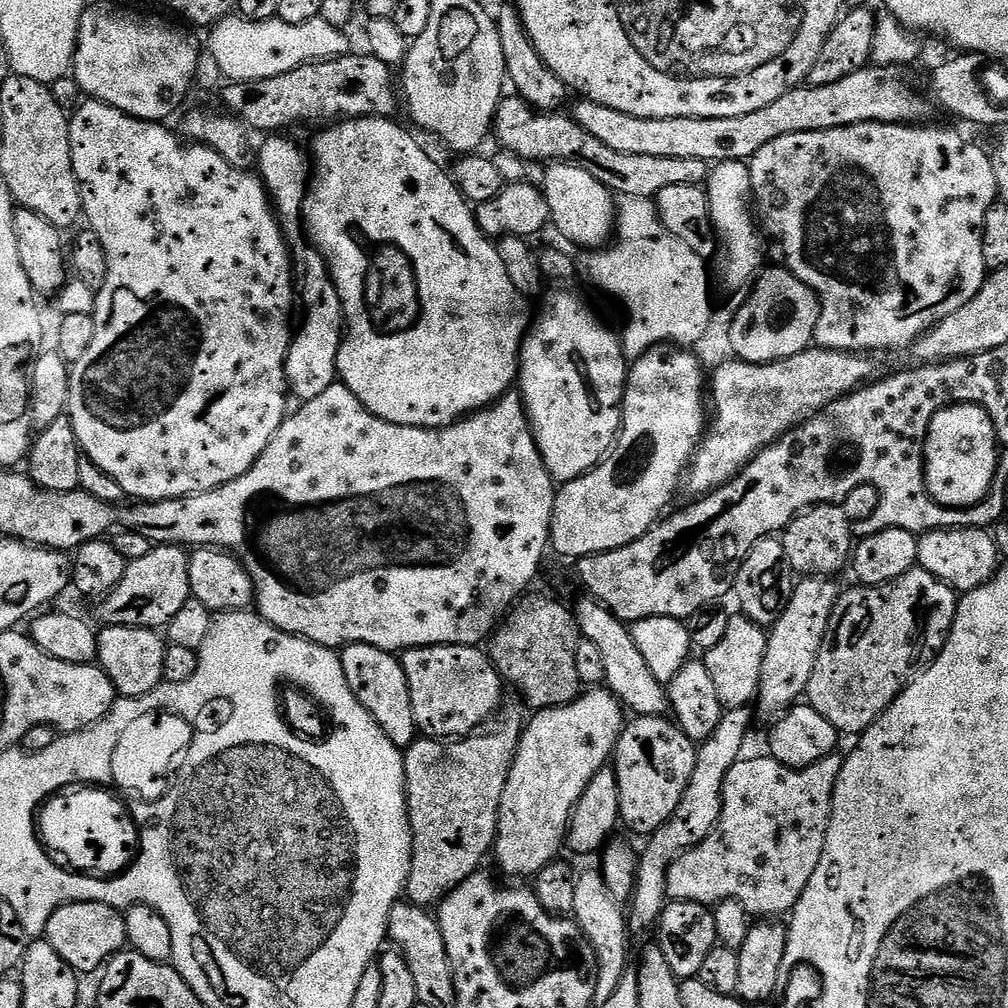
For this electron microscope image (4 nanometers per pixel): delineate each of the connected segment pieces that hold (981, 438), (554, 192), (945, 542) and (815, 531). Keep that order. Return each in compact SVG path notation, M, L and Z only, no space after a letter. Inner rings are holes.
M961 406L951 410L942 410L934 418L930 427L930 439L926 443L927 453L927 485L934 497L943 505L955 505L961 510L971 509L974 503L986 494L987 487L993 481L999 460L999 444L996 442L996 431L993 420L981 407Z
M552 162L544 172L542 191L550 206L550 224L572 244L587 250L599 250L613 239L618 215L618 200L594 174L573 164Z
M939 528L925 532L916 542L916 563L958 594L974 590L990 580L1002 564L990 533L988 528Z
M843 503L818 504L807 512L795 516L782 533L784 553L788 566L793 573L801 577L823 576L831 577L840 567L849 563L854 551L852 540L852 516L844 509Z

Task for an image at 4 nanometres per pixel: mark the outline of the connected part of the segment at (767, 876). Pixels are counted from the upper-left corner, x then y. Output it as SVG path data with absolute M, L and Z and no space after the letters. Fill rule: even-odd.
M833 754L822 758L816 764L811 764L805 768L791 768L782 762L772 759L771 755L756 756L753 760L742 758L734 766L730 766L728 783L724 786L724 815L716 829L709 834L698 846L682 853L678 859L672 863L668 871L666 886L668 887L668 900L684 902L702 903L707 906L715 906L723 900L736 900L740 903L749 917L752 918L780 918L780 915L791 913L792 909L802 898L810 878L814 878L814 870L818 870L818 862L822 858L822 850L826 846L826 830L830 826L830 814L832 813L832 795L834 786L838 782L838 774L844 765L843 759L839 755Z

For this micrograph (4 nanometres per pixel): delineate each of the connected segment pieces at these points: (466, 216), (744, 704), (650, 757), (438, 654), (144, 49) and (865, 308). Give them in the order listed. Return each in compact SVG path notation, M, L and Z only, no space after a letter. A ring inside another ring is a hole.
M357 116L341 119L325 127L328 128L325 132L317 134L316 141L310 147L314 167L310 172L305 201L306 234L312 247L322 254L344 307L345 333L336 363L339 383L346 385L354 398L358 398L358 402L370 410L370 414L386 422L394 422L398 426L441 429L471 413L479 412L489 404L495 404L517 383L520 350L530 331L529 301L514 286L514 282L510 282L510 274L506 274L506 266L502 266L502 258L498 258L495 243L478 226L473 205L464 199L451 175L445 169L443 172L439 162L396 122L383 116Z
M732 614L730 626L726 626L726 635L723 636L722 642L703 653L704 665L706 670L710 670L710 679L714 681L724 709L747 708L759 697L762 658L766 658L767 645L768 632L765 629L753 622L749 616Z
M636 716L625 723L614 753L614 771L618 778L618 802L623 827L637 832L641 838L647 838L669 820L674 810L678 810L678 802L682 802L682 794L690 782L690 774L694 774L697 751L697 745L680 729L679 724L664 716Z
M439 644L408 648L400 656L400 661L406 670L406 682L410 682L410 706L414 706L414 722L425 737L471 736L484 726L479 724L497 715L506 688L487 651L476 646Z
M89 3L80 19L76 57L72 60L70 72L73 77L76 75L76 84L85 92L85 97L114 106L139 120L164 122L171 112L181 111L180 103L187 98L188 91L194 88L201 51L201 45L196 45L190 33L156 16L143 16L140 12L115 8L112 4Z
M851 124L845 128L835 128L834 130L822 130L821 132L803 132L802 134L786 134L782 138L774 138L774 142L766 142L766 146L762 146L762 150L758 150L758 154L754 154L750 161L752 170L752 194L754 197L754 208L758 213L759 223L762 225L762 232L769 241L770 239L776 243L776 252L781 256L783 267L793 272L798 279L806 286L810 286L810 290L815 292L820 300L820 318L818 327L816 327L815 347L829 348L835 352L858 352L861 354L877 354L883 348L900 348L910 346L919 336L924 335L928 329L937 324L938 321L946 319L950 314L954 314L954 310L958 310L962 306L966 306L966 302L970 302L970 298L974 298L974 294L978 294L978 290L983 286L986 279L986 269L984 267L984 259L982 258L982 238L980 230L984 227L984 219L992 205L997 203L998 193L996 191L996 179L994 178L994 166L992 165L992 157L986 151L983 152L976 144L971 144L968 140L963 140L956 132L951 132L948 128L928 128L932 126L913 126L910 124Z

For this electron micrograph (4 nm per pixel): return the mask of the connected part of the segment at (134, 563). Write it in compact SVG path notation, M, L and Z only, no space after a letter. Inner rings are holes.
M158 544L150 550L150 554L146 554L146 558L128 561L122 582L118 582L118 586L99 601L103 623L163 629L191 597L188 557L189 553L179 544Z

